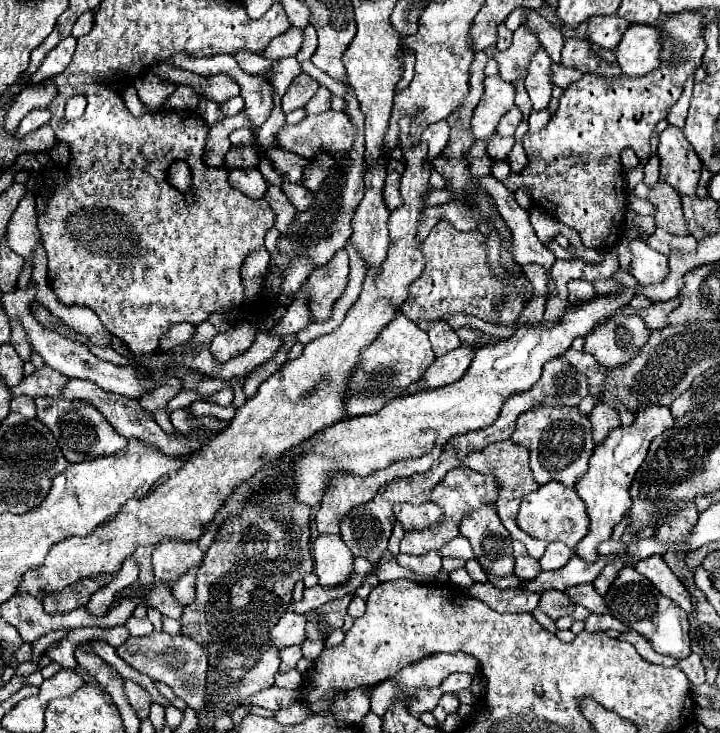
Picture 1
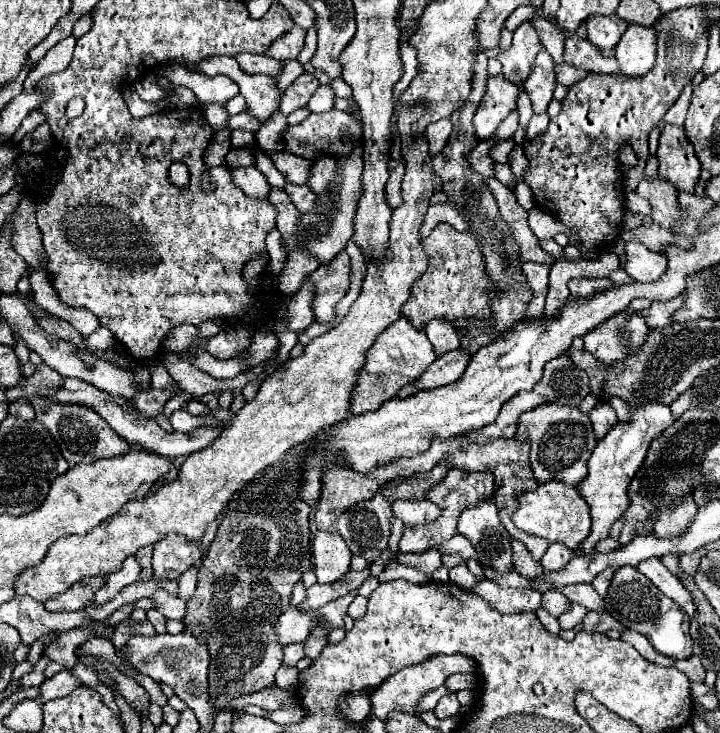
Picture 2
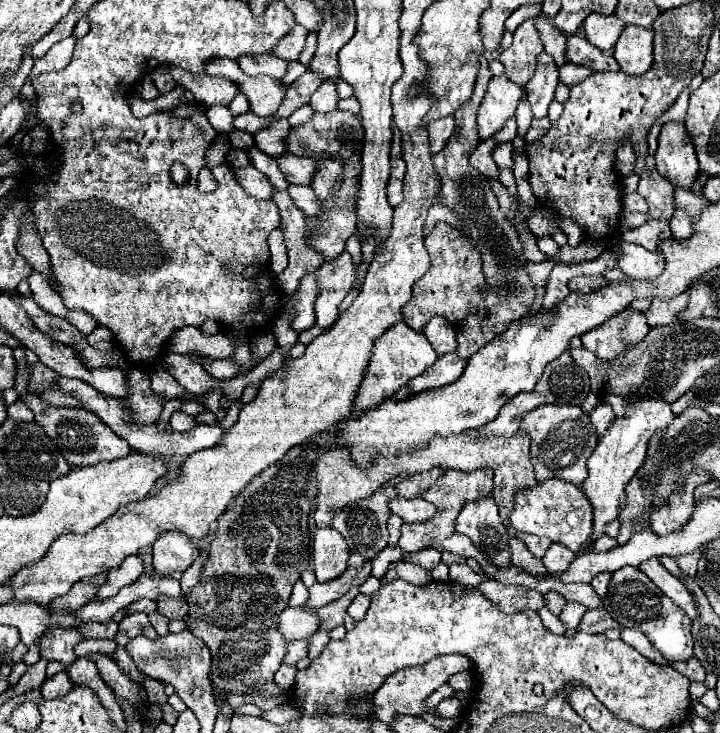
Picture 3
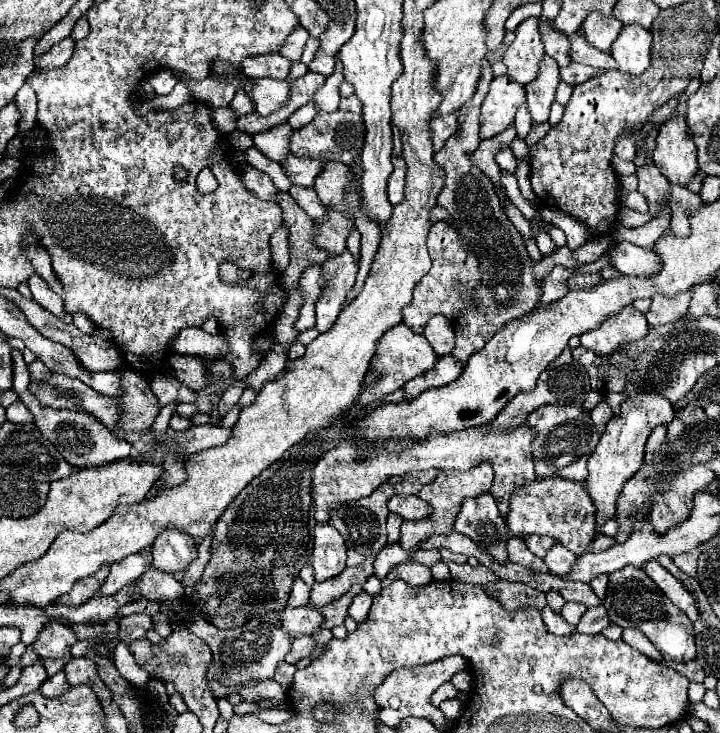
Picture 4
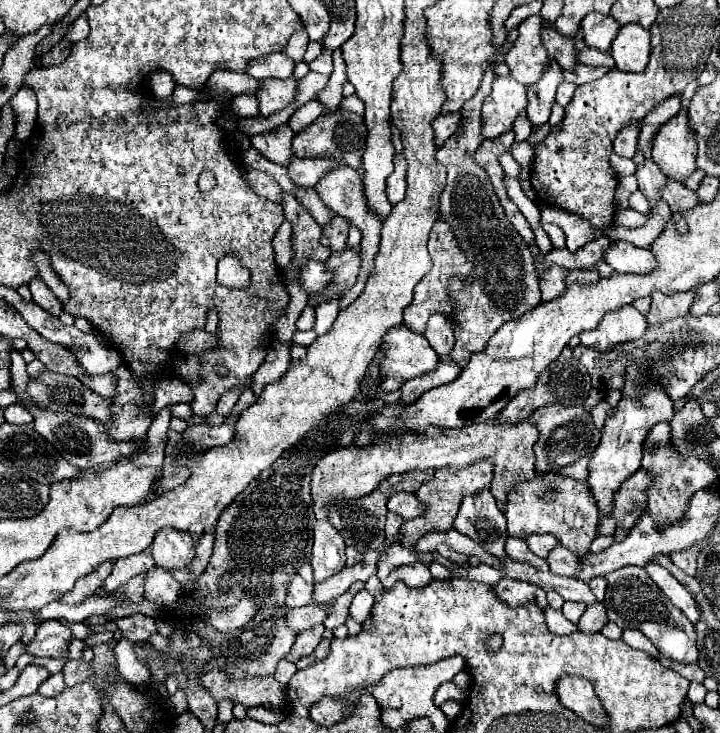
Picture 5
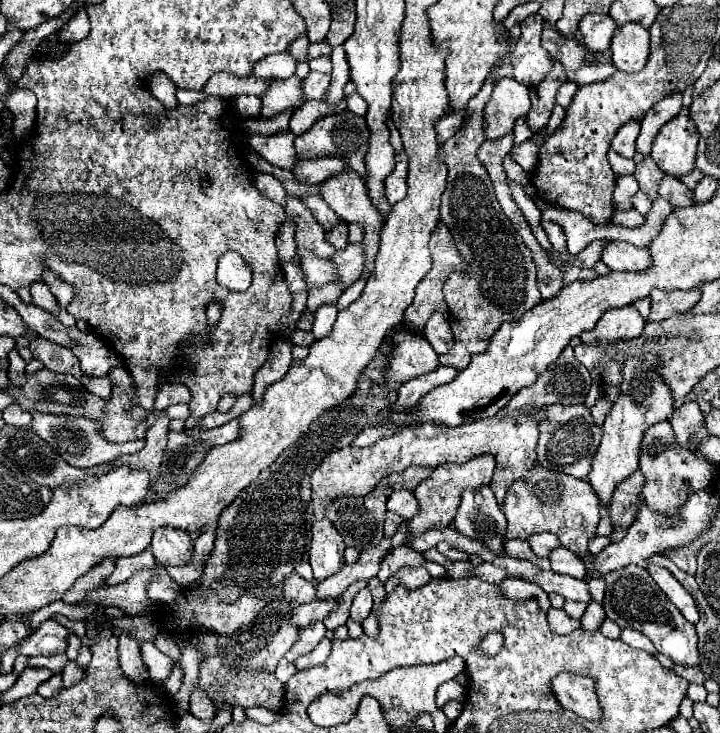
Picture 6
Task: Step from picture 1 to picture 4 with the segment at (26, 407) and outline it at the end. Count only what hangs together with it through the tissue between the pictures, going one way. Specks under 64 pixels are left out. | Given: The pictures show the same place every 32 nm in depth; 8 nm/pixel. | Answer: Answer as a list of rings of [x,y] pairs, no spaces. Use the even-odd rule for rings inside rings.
[[[16,402],[16,404],[8,406],[6,408],[6,418],[12,424],[28,424],[28,422],[32,422],[32,414],[28,412],[28,408],[22,402]]]

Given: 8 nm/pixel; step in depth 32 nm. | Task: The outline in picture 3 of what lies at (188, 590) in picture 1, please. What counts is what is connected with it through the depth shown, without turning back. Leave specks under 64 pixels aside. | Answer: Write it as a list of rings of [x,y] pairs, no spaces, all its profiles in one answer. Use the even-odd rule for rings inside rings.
[[[200,548],[200,556],[198,556],[198,560],[182,574],[182,578],[180,578],[180,586],[184,588],[184,592],[182,592],[182,596],[186,596],[188,592],[190,592],[190,588],[194,588],[196,584],[198,584],[198,578],[200,578],[200,574],[202,574],[202,568],[204,568],[204,562],[208,560],[208,550],[206,548]]]

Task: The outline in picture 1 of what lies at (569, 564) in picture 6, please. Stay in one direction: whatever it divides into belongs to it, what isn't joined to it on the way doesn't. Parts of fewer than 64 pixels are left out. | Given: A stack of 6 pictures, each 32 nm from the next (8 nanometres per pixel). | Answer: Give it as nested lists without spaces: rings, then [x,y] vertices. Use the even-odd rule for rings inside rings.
[[[552,542],[552,544],[548,544],[544,556],[540,558],[540,566],[542,566],[542,570],[560,570],[568,564],[572,554],[574,552],[564,542]]]

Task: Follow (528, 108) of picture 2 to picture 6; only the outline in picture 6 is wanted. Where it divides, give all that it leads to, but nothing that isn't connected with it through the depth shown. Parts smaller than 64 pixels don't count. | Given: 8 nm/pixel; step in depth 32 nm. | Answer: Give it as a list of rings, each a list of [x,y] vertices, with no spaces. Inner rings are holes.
[[[520,118],[514,126],[514,144],[522,144],[526,142],[528,138],[532,138],[532,132],[528,132],[528,126],[526,126],[526,118]]]

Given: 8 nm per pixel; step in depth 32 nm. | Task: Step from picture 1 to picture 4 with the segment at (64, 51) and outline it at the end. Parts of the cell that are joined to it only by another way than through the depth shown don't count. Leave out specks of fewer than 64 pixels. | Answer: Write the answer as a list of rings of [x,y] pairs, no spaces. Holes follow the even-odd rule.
[[[64,38],[62,42],[54,44],[50,48],[50,52],[46,52],[44,56],[38,56],[36,58],[36,70],[42,70],[42,68],[58,68],[58,66],[64,66],[70,56],[72,56],[76,41],[72,38]]]

